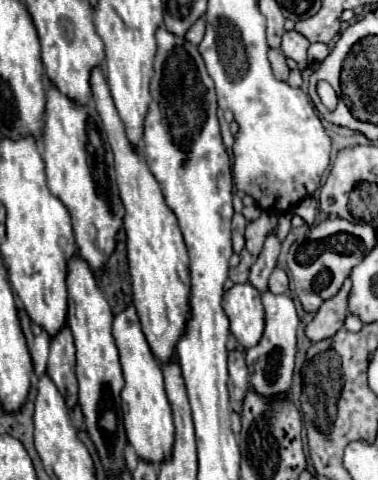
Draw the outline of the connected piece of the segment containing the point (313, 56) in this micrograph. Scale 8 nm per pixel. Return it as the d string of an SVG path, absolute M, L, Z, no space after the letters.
M312 43L308 49L308 61L310 63L322 63L328 53L330 53L330 47L326 43Z

